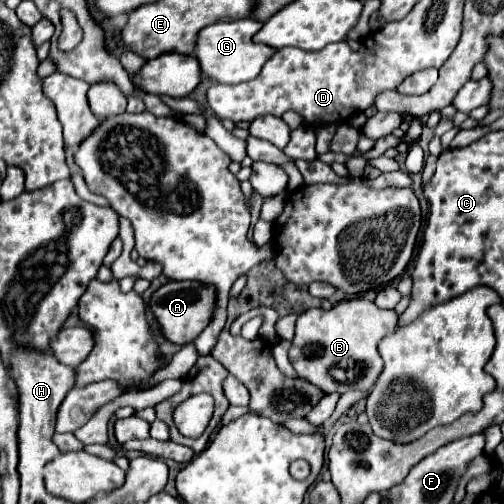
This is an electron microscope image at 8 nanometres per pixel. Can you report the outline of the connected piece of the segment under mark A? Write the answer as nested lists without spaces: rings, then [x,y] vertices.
[[[170,281],[152,293],[148,305],[154,319],[160,325],[162,335],[176,345],[186,345],[186,343],[192,343],[200,335],[200,331],[208,325],[212,317],[214,301],[216,301],[216,295],[212,287],[204,287],[198,281]]]

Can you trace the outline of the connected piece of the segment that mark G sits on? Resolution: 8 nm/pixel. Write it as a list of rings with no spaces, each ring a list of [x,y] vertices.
[[[250,17],[230,21],[230,23],[214,23],[214,25],[204,27],[196,39],[196,51],[194,51],[194,55],[200,63],[202,75],[208,77],[212,83],[224,83],[224,85],[234,85],[234,83],[254,79],[260,73],[262,65],[274,53],[272,47],[252,43],[252,35],[260,27],[262,27],[262,23],[258,23]]]

